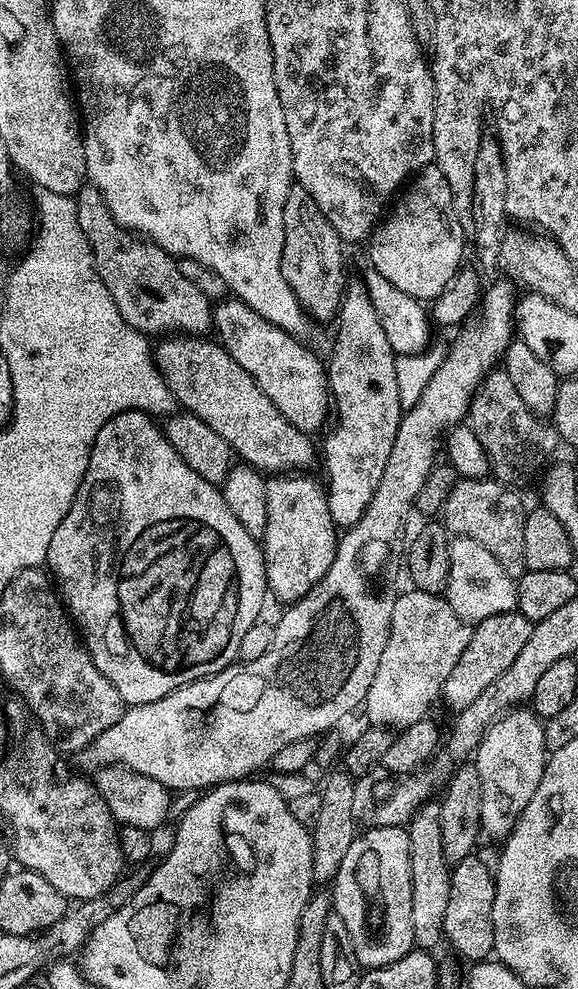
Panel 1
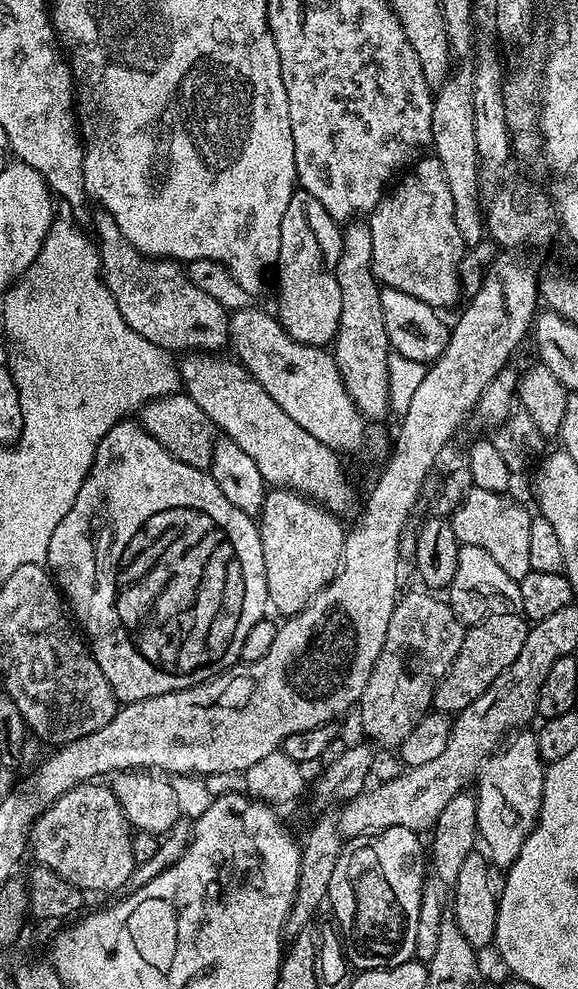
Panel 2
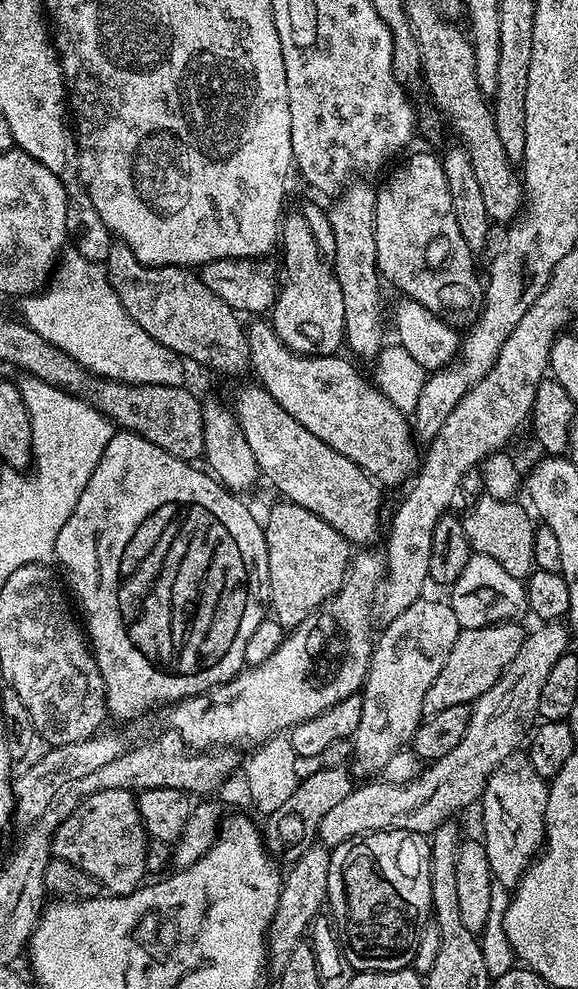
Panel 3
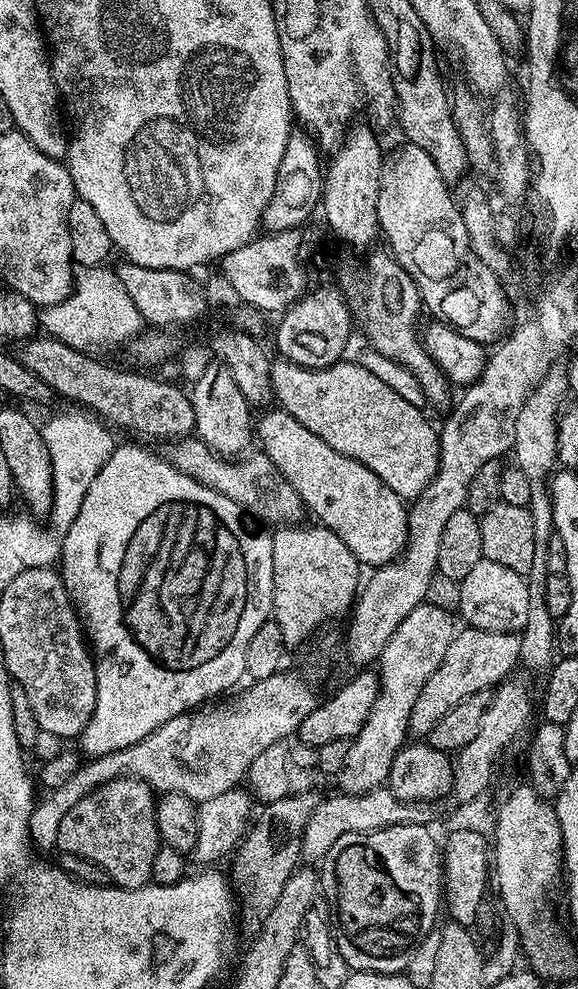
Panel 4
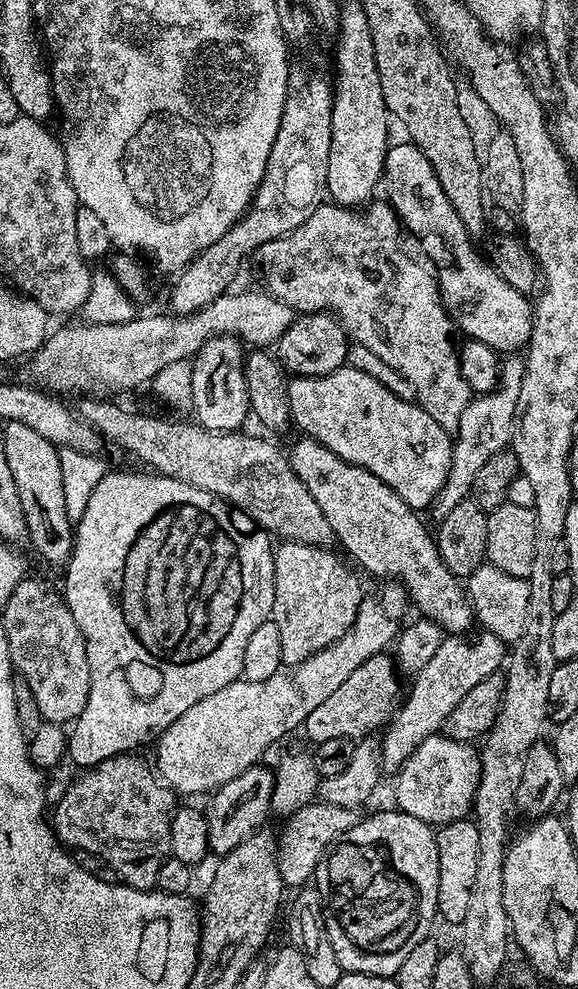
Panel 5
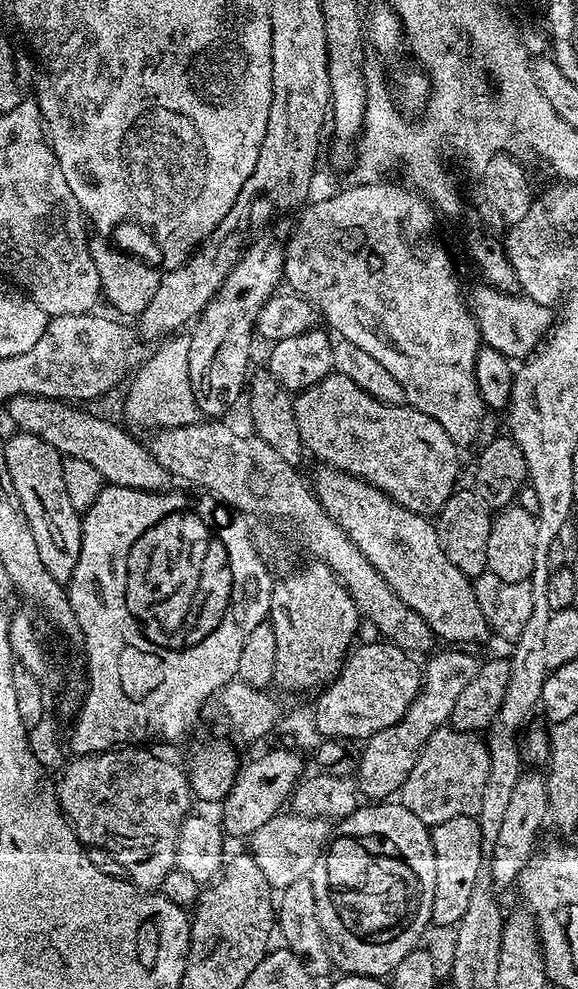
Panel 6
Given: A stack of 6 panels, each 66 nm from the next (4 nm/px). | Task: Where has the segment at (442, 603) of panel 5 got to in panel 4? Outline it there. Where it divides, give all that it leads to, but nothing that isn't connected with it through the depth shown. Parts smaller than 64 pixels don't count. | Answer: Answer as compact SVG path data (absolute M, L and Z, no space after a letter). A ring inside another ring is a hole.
M276 406L254 424L254 436L264 455L274 462L277 472L298 490L305 509L317 516L323 527L329 528L354 554L361 565L379 566L389 564L401 555L408 534L408 508L406 501L374 470L338 454L334 446L326 446L318 434L310 434L298 418Z

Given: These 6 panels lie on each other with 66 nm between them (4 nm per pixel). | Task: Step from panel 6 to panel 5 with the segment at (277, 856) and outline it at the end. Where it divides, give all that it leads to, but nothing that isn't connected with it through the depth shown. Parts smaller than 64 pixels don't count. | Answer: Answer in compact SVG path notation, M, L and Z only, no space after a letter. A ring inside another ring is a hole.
M311 802L287 817L284 833L278 836L278 859L280 876L285 885L304 886L315 877L327 851L336 843L338 834L350 830L358 819L357 813L350 808L334 806L323 802Z

